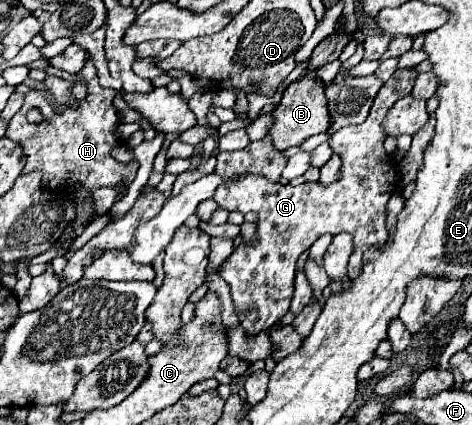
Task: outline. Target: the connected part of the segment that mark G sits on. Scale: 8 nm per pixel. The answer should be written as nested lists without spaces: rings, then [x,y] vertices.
[[[397,69],[391,79],[379,89],[373,107],[369,112],[369,117],[361,123],[361,125],[353,125],[353,127],[345,127],[339,133],[335,133],[335,137],[331,137],[331,147],[335,153],[341,155],[343,165],[339,169],[339,179],[335,183],[303,183],[303,185],[281,185],[281,183],[271,183],[267,181],[263,175],[243,175],[239,179],[221,183],[215,191],[215,201],[217,205],[225,207],[227,211],[253,211],[257,213],[257,237],[251,243],[241,243],[239,247],[233,249],[231,257],[227,257],[221,263],[221,277],[229,283],[231,287],[231,299],[235,305],[235,313],[241,319],[241,327],[249,333],[261,333],[265,329],[269,329],[277,319],[281,319],[287,311],[289,311],[289,303],[291,303],[291,295],[293,295],[293,279],[295,279],[295,263],[299,259],[299,255],[303,251],[307,251],[315,239],[319,239],[323,233],[331,233],[337,235],[341,231],[347,231],[353,237],[353,255],[351,255],[351,269],[349,269],[349,279],[359,277],[359,271],[363,267],[363,255],[369,247],[373,245],[383,245],[389,237],[387,229],[385,229],[385,205],[389,201],[389,197],[395,191],[395,183],[397,183],[397,171],[393,167],[393,163],[389,163],[389,155],[383,149],[383,129],[381,129],[381,121],[383,115],[387,113],[387,107],[391,107],[391,103],[395,103],[397,99],[401,99],[403,95],[411,93],[411,83],[415,83],[415,71],[413,69]]]

